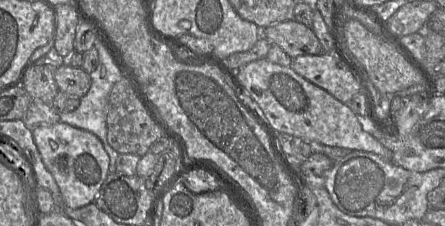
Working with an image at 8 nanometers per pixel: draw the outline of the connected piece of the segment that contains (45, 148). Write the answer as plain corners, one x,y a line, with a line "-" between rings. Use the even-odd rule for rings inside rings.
58,122
32,130
34,142
47,170
54,177
63,198
63,206
77,209
94,202
109,174
110,158
100,139
93,133

